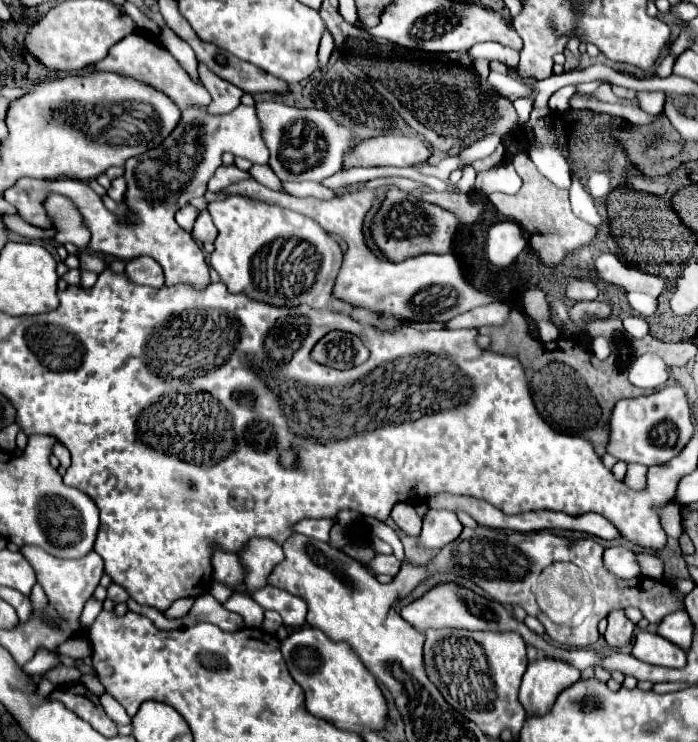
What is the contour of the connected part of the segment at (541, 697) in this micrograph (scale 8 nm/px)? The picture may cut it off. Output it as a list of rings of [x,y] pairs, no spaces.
[[[538,657],[536,663],[528,663],[520,687],[520,703],[528,717],[542,717],[550,713],[556,697],[562,689],[568,689],[580,679],[578,669],[564,661],[550,657]]]

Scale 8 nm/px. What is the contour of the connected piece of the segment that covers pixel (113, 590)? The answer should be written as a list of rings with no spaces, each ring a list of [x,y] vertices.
[[[110,583],[110,587],[108,587],[108,597],[110,597],[112,601],[120,603],[120,601],[126,601],[126,599],[128,599],[128,591],[126,591],[122,585],[118,585],[118,583]]]

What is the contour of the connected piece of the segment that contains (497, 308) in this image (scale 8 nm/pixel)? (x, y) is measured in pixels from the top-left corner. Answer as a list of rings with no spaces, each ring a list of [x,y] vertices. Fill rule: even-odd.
[[[490,303],[484,307],[476,307],[472,311],[466,311],[462,315],[456,315],[454,319],[446,321],[446,329],[470,329],[470,327],[482,327],[482,325],[502,325],[508,317],[510,307],[506,303]]]

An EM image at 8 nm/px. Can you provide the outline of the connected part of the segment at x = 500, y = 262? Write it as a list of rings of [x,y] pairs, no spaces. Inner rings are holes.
[[[514,221],[496,223],[488,231],[486,255],[488,255],[488,261],[496,267],[512,265],[524,247],[526,247],[524,233],[520,225]]]

